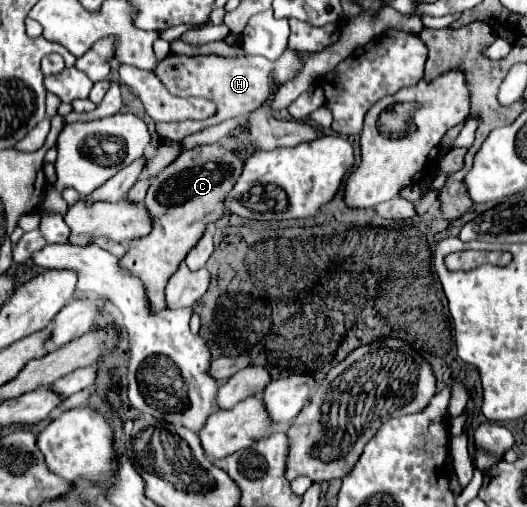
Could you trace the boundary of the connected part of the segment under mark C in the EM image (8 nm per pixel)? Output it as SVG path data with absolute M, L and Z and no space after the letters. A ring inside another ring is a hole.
M206 144L184 150L168 168L164 168L150 184L146 208L154 218L154 228L148 236L130 242L130 250L120 264L134 272L148 288L148 300L154 308L164 308L164 290L170 276L178 270L186 254L204 236L208 224L224 216L226 192L242 174L246 158L254 150L236 150L226 144Z

